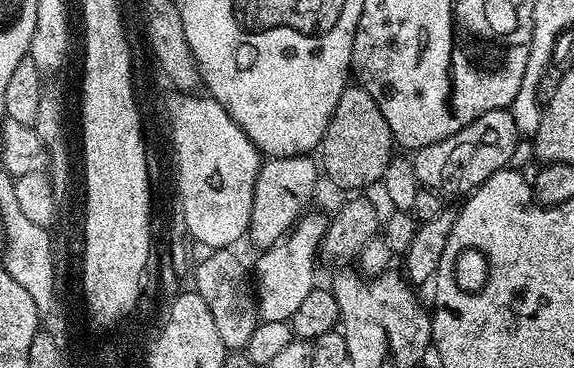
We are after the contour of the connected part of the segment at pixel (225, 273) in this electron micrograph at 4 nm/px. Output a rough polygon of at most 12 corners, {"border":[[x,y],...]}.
{"border":[[227,248],[204,254],[203,295],[226,350],[259,318],[250,270]]}

